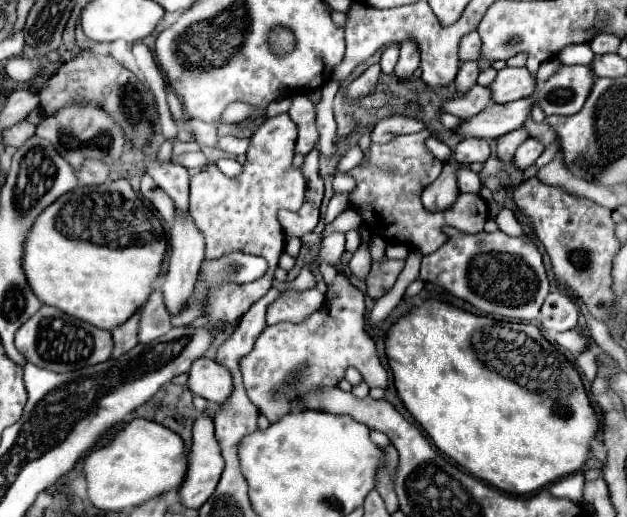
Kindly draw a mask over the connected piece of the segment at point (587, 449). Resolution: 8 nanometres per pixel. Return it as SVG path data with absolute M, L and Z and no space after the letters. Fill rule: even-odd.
M437 299L425 301L421 307L411 309L405 317L401 317L387 333L387 355L389 355L389 367L393 371L395 387L399 397L403 399L407 411L421 423L421 427L427 431L427 435L433 439L439 451L455 459L459 465L463 465L469 473L479 477L481 481L509 493L509 495L533 495L539 489L547 487L549 483L573 475L575 471L581 471L585 463L591 457L591 441L595 439L599 431L599 419L597 413L589 401L589 395L583 387L581 375L577 373L575 365L569 363L561 353L553 349L553 345L541 335L541 331L531 323L507 323L507 321L495 321L493 317L473 315L463 309L457 309L453 305L441 303Z

